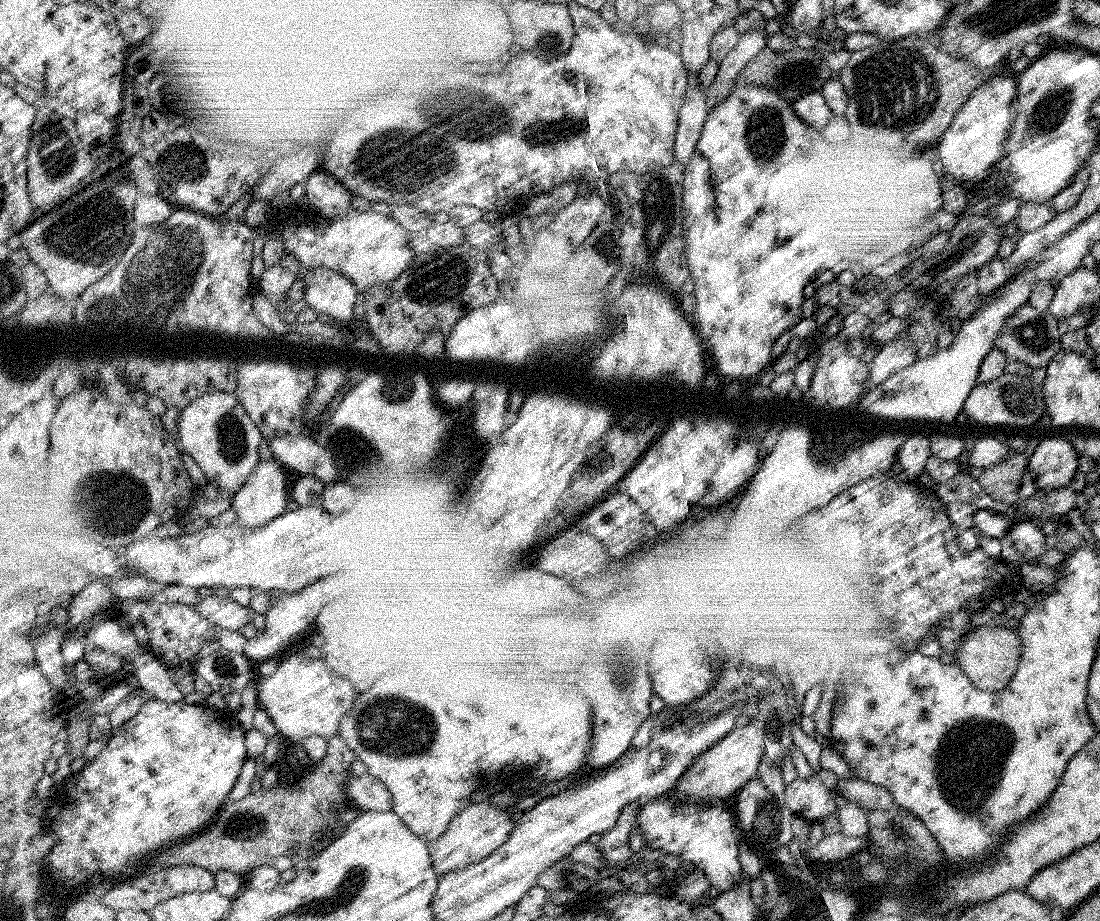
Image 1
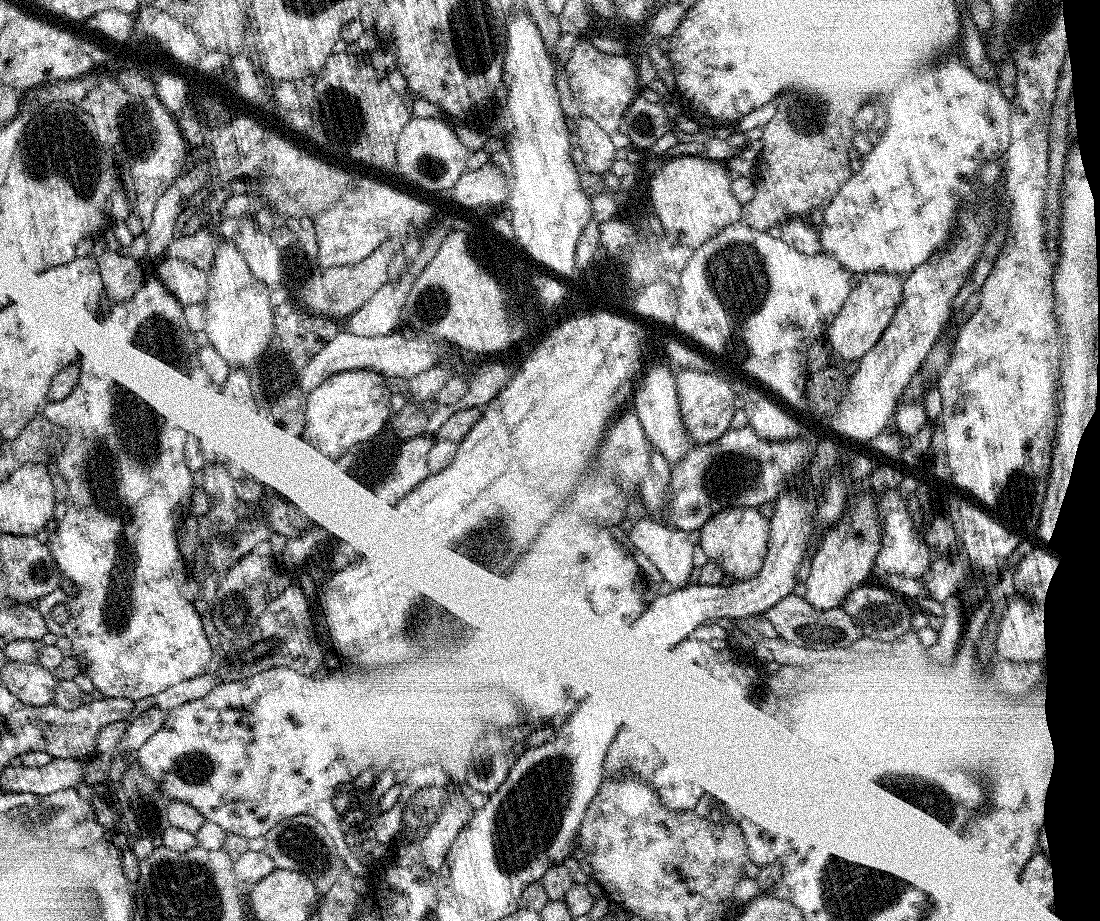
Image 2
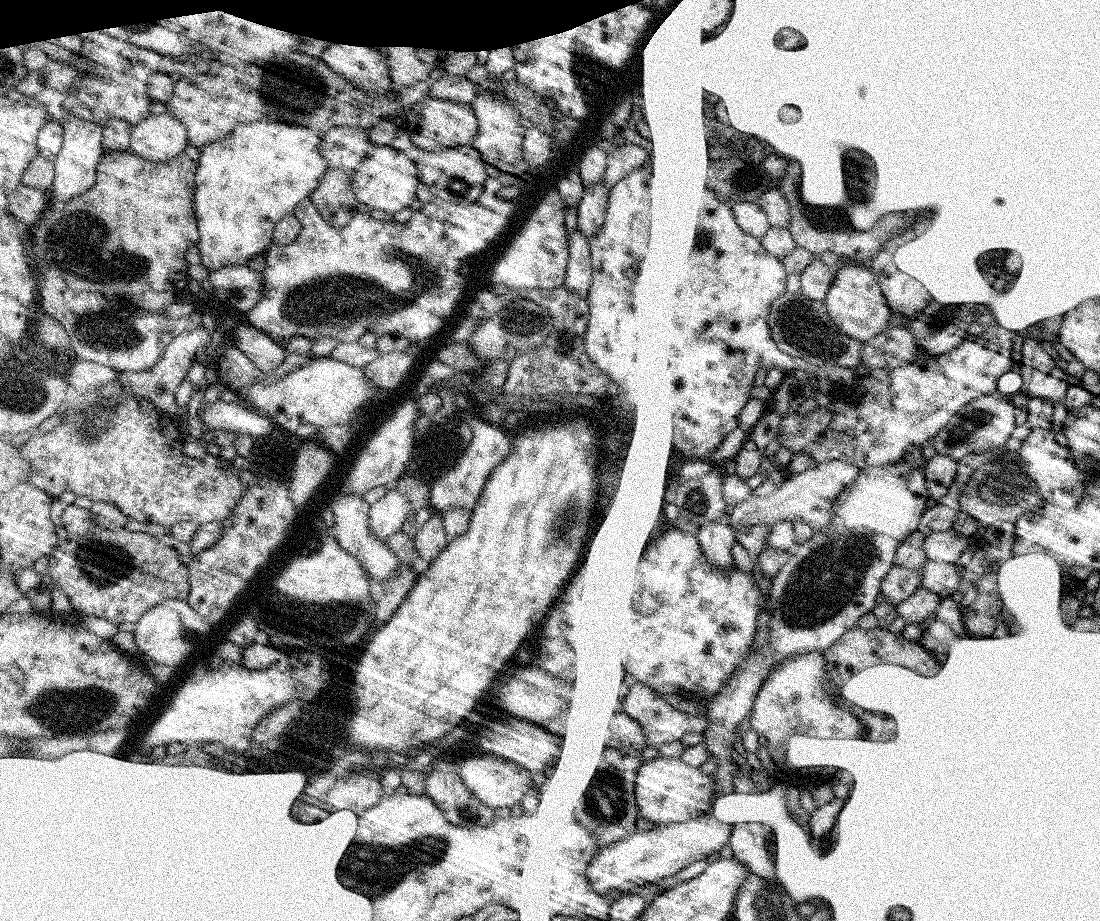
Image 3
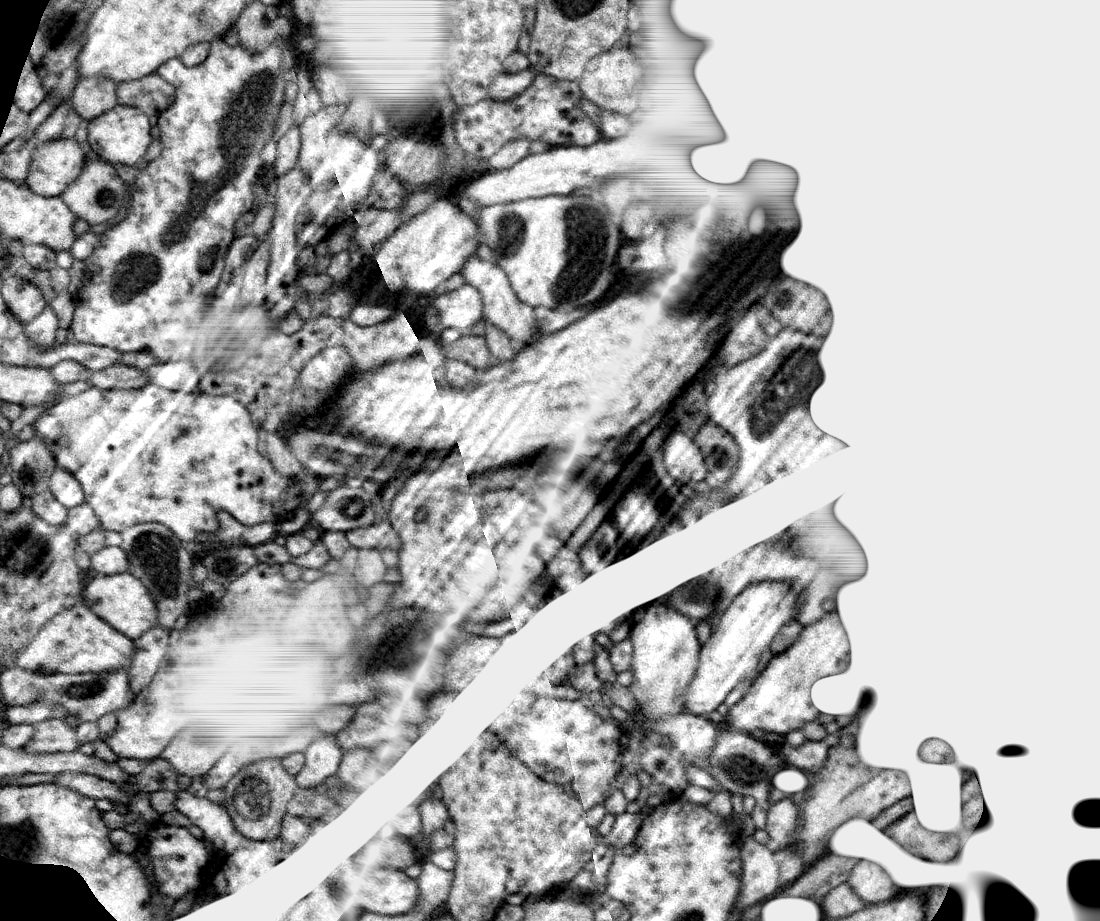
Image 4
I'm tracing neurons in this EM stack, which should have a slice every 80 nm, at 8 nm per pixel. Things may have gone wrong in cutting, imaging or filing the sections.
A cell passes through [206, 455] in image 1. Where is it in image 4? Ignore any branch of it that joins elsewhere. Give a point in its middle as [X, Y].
[613, 82]

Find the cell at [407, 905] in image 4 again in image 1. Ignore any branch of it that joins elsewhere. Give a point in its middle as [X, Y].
[1052, 465]

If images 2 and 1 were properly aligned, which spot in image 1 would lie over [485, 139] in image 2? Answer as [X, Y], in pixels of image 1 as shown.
[217, 496]

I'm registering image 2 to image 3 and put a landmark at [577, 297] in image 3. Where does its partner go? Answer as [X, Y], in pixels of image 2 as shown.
[228, 677]

